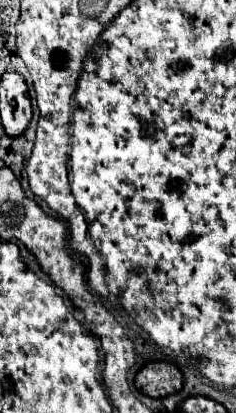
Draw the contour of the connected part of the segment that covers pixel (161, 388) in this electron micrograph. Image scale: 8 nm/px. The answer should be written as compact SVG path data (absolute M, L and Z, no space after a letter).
M155 361L137 373L135 387L149 397L167 397L183 389L183 375L173 363Z

